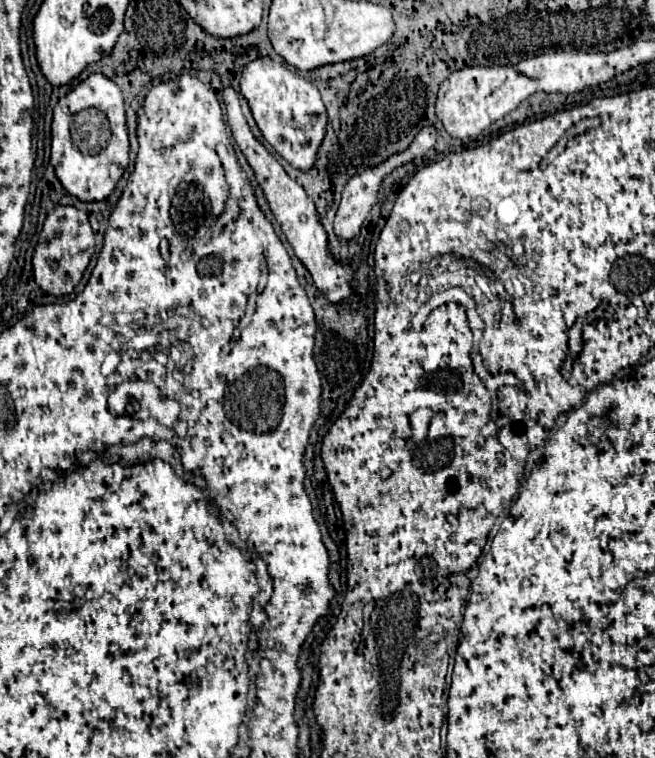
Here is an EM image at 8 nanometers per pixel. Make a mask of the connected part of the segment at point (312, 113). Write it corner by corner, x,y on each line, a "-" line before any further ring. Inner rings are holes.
260,57
244,67
242,79
240,79
240,91
246,97
252,113
262,115
262,111
266,111
268,107
272,109
272,105
286,107
286,109
272,111
270,117
268,115
258,117
256,125
262,131
264,139
272,145
272,149
280,157
284,157
292,167
296,167
300,171
312,169
314,161
318,159
318,149
326,137
326,125
328,125
326,107
322,103
318,89
308,79
294,75
286,65
272,61
268,57
-
276,113
280,113
280,115
276,115

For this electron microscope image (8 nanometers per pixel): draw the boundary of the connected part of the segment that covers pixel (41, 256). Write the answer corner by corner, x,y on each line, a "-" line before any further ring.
72,205
56,207
54,211
48,213
44,221
44,227
32,257
32,273
34,273
36,285
40,285
42,291
52,295
72,293
76,283
82,279
82,273
88,267
92,253
94,253
94,233
88,223
88,215
84,211
78,211

